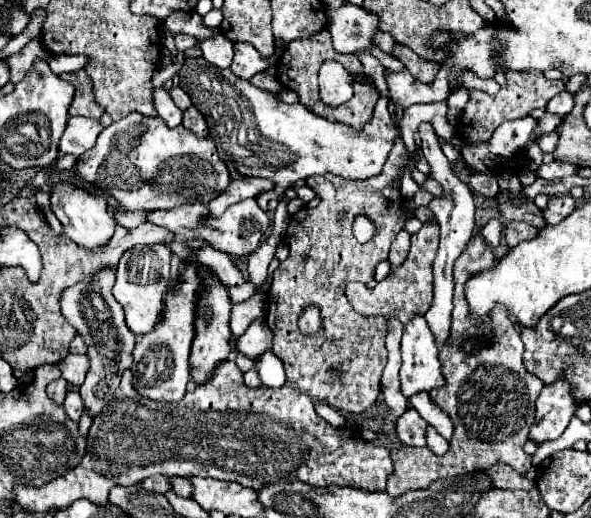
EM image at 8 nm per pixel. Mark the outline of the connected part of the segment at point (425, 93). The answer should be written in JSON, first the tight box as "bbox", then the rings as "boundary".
{"bbox":[384,64,451,108],"boundary":[[[449,64],[441,66],[441,72],[431,84],[417,82],[409,72],[391,72],[385,70],[384,76],[389,84],[391,100],[399,108],[409,108],[413,104],[425,104],[425,102],[443,102],[449,98],[449,84],[447,84],[447,72],[451,70]]]}

